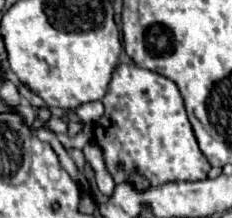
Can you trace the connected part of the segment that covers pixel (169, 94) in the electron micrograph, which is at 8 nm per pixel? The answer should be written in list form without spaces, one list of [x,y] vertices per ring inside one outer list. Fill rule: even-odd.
[[[119,64],[103,104],[105,114],[99,126],[95,124],[95,142],[103,148],[107,170],[115,182],[127,180],[133,168],[151,184],[207,178],[211,164],[199,150],[175,82],[135,64]]]

